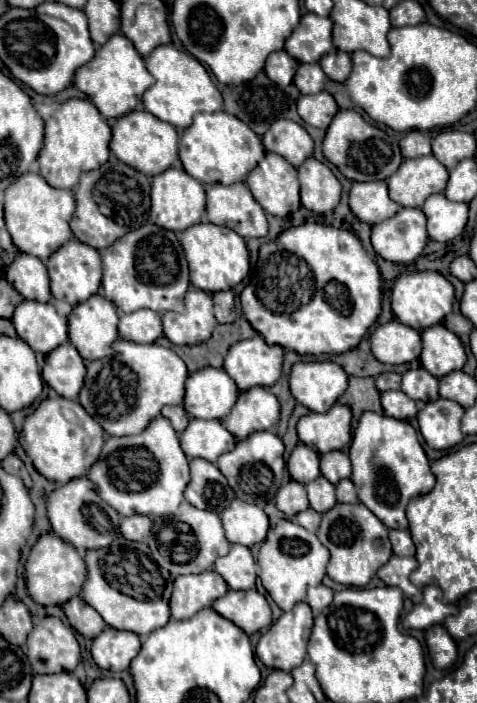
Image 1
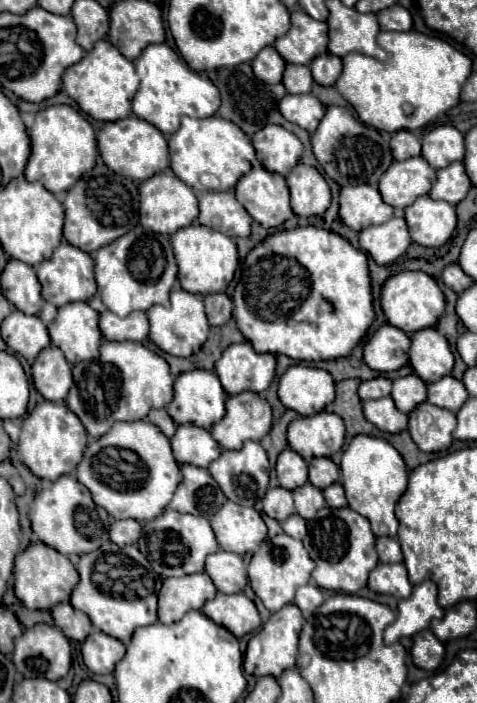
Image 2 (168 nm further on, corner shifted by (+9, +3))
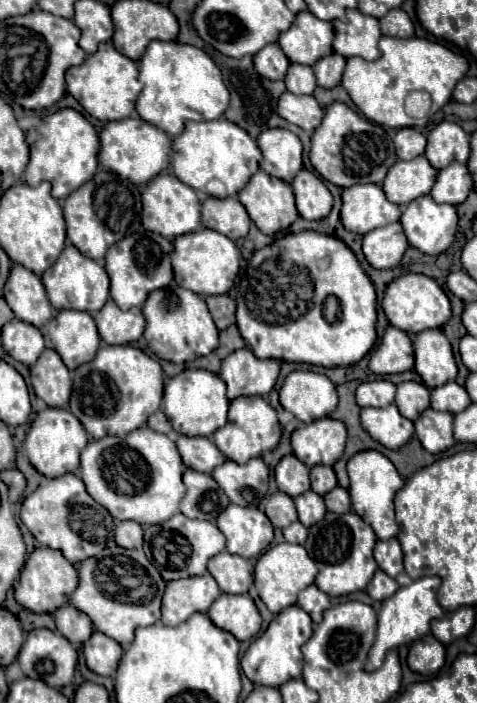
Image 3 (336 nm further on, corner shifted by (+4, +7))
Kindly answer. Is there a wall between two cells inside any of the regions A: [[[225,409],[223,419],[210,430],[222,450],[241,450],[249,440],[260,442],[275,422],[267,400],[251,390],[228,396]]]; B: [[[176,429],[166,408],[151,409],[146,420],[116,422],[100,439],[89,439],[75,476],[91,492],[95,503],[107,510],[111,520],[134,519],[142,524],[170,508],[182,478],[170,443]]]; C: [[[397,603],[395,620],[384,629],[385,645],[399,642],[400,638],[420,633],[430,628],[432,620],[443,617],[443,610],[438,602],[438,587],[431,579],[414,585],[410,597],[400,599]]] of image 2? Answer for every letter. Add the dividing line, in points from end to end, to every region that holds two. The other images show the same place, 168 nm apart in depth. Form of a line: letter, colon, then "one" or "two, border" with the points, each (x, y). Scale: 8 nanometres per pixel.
A: one
B: two, border (145, 420), (154, 424), (169, 438)
C: one

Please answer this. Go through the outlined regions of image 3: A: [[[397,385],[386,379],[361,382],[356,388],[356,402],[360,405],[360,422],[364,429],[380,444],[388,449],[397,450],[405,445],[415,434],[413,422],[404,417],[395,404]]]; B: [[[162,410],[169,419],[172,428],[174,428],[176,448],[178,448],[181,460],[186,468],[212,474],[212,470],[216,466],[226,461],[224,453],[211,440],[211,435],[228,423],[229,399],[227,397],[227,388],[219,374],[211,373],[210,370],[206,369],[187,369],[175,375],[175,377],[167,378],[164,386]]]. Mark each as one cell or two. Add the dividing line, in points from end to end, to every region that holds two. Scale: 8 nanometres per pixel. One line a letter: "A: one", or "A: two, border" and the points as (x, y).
A: two, border (394, 403), (377, 407), (361, 408)
B: two, border (175, 435), (177, 433), (198, 433), (210, 438)

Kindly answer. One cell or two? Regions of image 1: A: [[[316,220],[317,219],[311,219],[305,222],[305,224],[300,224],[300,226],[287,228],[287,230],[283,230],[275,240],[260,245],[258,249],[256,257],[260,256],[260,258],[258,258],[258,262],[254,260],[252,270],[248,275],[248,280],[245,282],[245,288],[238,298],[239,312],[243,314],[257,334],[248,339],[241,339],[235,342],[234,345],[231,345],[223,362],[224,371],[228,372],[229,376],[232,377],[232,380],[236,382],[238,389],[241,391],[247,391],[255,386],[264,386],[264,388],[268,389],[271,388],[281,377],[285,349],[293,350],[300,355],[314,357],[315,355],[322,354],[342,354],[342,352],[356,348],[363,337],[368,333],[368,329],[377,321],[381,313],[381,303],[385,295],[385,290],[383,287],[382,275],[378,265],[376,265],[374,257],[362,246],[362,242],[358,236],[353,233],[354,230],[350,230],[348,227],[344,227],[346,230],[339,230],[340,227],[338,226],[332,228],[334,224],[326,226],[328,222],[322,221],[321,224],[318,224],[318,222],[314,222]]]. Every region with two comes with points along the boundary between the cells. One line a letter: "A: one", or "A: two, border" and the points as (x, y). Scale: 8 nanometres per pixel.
A: two, border (257, 333), (268, 343), (276, 343), (284, 349)

